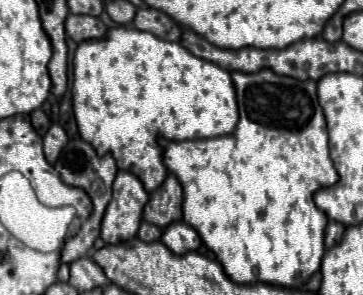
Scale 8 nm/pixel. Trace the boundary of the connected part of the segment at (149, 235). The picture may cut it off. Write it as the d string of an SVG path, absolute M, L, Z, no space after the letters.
M145 221L141 223L139 233L137 233L137 237L139 237L141 241L147 241L147 243L151 243L151 241L159 241L161 235L163 235L163 229L161 229L161 227L151 225L151 223L145 223Z

